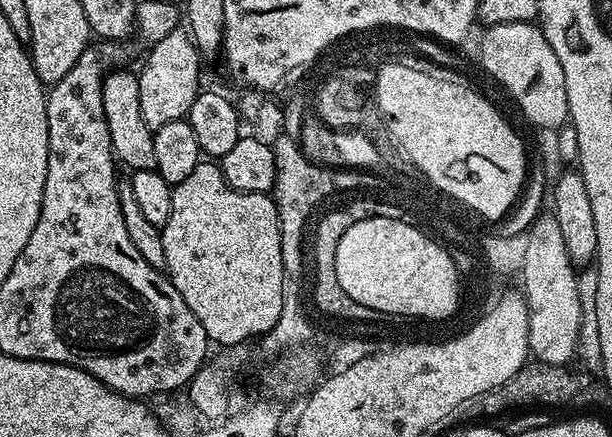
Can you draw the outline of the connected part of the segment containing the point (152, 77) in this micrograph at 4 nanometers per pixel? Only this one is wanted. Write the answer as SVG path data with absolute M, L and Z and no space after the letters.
M184 29L169 33L150 47L150 54L138 71L138 91L141 99L141 116L154 132L170 122L184 121L193 108L193 100L201 92L199 86L199 62L201 55Z

